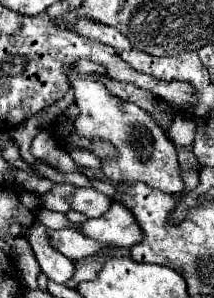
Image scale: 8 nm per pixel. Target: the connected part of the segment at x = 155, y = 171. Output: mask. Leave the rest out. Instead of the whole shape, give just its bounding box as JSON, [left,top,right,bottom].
[65,61,185,193]

